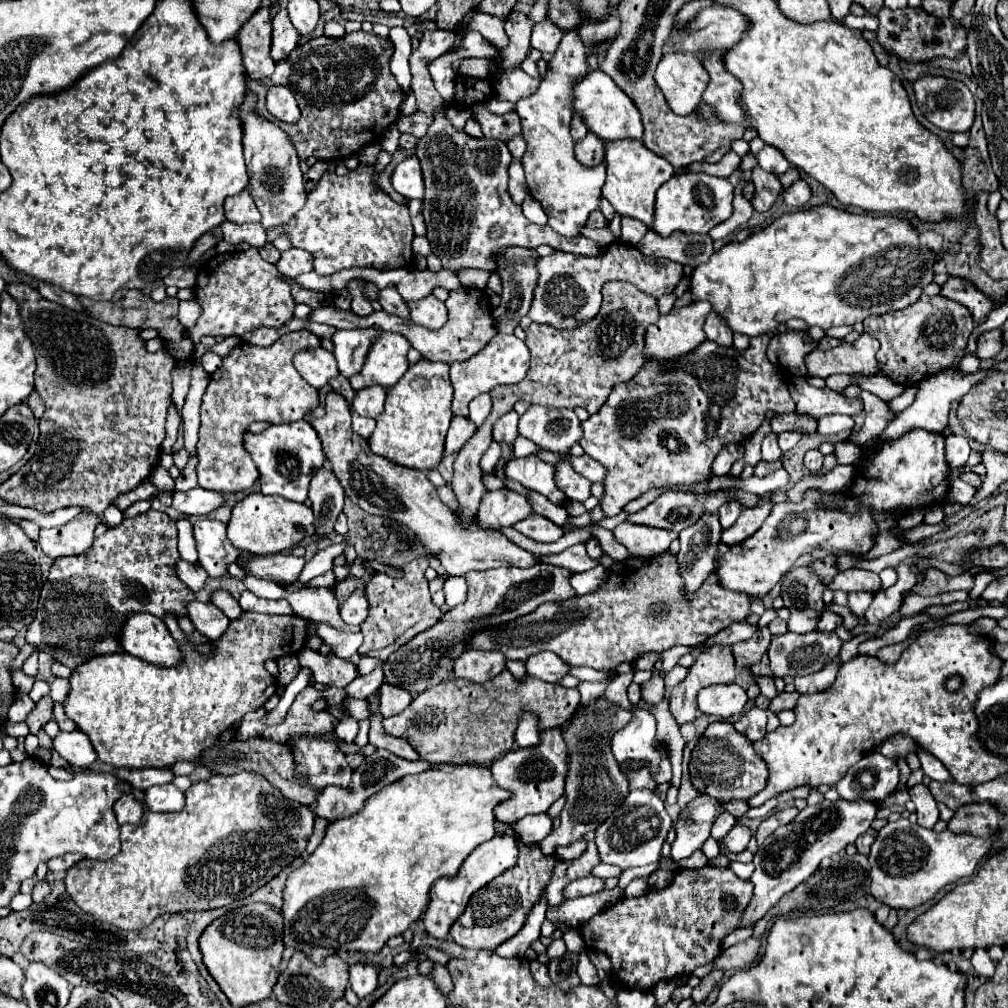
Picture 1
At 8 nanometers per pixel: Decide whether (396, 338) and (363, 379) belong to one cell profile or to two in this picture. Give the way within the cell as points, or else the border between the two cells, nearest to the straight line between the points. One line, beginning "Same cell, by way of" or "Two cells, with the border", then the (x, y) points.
Same cell, by way of (389, 344), (387, 352)

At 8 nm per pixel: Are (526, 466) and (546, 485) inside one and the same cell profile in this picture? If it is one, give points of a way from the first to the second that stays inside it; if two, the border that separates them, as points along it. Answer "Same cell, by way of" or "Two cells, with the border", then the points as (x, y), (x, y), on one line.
Same cell, by way of (530, 481)

